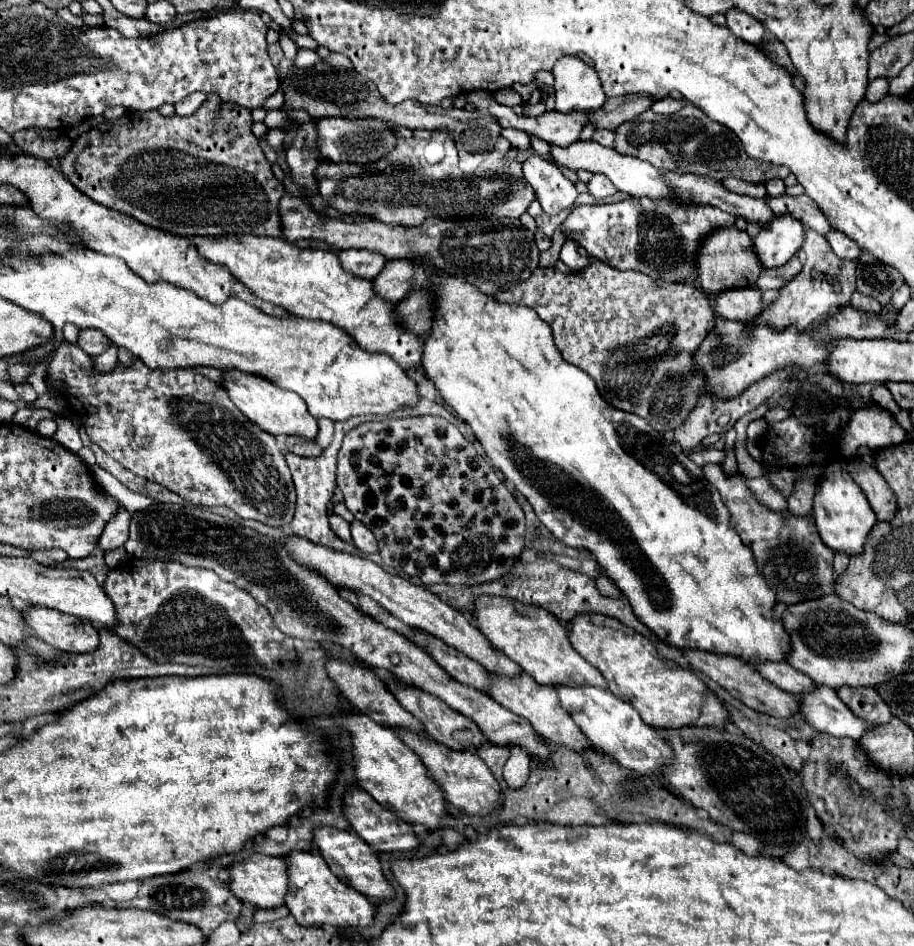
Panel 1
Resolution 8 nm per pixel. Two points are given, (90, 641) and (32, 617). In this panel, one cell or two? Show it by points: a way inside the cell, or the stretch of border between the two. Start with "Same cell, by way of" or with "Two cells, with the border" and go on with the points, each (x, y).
Same cell, by way of (71, 637), (58, 636), (46, 628), (39, 622)

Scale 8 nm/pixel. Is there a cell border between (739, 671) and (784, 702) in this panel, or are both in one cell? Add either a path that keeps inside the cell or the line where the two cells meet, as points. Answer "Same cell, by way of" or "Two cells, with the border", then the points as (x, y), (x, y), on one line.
Same cell, by way of (758, 691)

